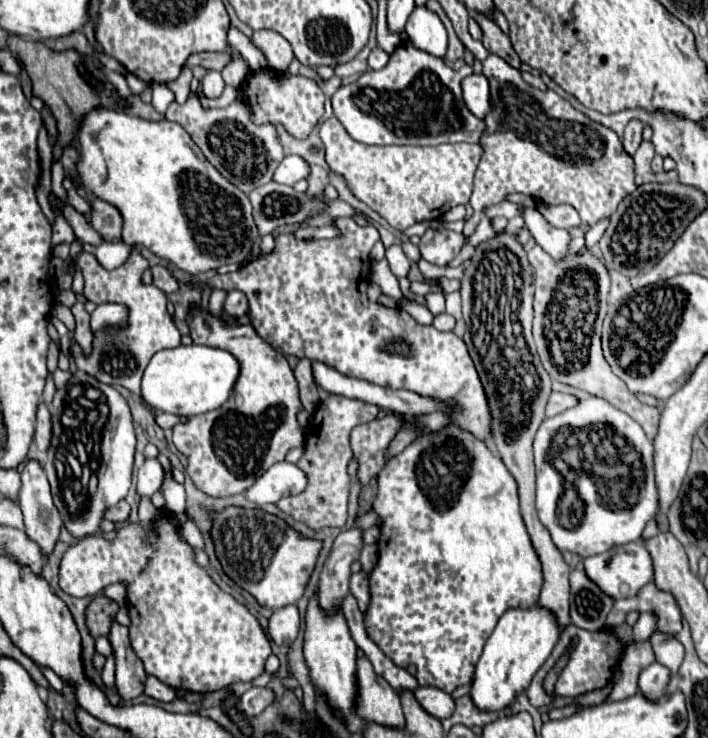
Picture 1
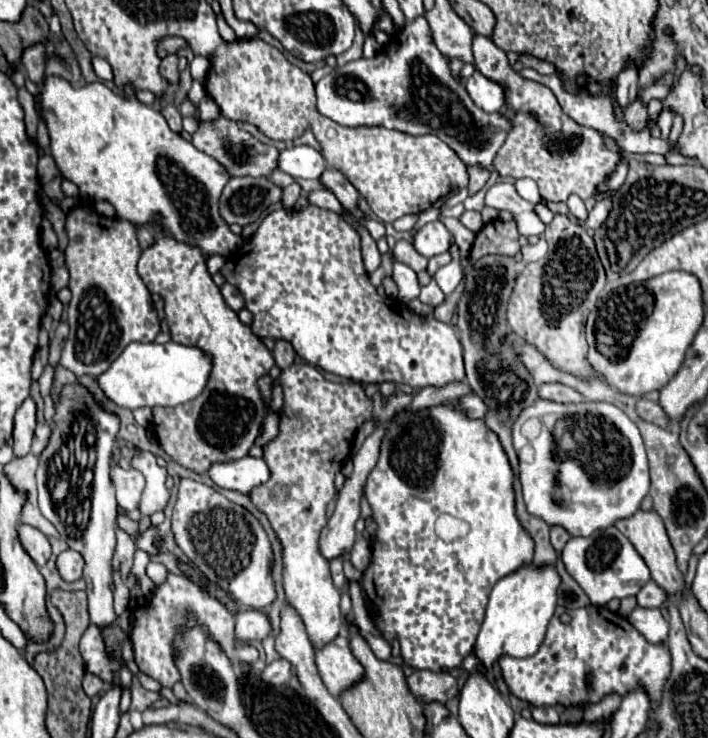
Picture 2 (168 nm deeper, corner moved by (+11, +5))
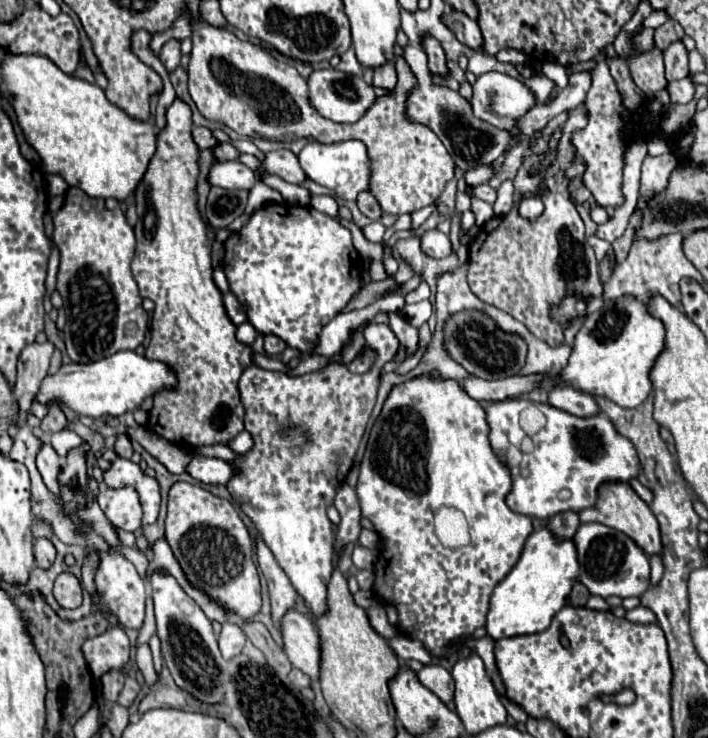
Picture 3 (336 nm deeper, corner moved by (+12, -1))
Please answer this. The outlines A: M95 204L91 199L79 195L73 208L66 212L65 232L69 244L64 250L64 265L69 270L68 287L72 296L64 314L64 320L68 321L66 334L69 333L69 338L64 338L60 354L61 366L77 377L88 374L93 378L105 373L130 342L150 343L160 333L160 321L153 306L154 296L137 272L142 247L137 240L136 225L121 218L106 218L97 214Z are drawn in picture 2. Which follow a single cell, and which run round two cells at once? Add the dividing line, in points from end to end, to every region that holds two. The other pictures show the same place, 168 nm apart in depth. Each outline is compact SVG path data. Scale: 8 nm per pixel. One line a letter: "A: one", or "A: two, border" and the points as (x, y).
A: one

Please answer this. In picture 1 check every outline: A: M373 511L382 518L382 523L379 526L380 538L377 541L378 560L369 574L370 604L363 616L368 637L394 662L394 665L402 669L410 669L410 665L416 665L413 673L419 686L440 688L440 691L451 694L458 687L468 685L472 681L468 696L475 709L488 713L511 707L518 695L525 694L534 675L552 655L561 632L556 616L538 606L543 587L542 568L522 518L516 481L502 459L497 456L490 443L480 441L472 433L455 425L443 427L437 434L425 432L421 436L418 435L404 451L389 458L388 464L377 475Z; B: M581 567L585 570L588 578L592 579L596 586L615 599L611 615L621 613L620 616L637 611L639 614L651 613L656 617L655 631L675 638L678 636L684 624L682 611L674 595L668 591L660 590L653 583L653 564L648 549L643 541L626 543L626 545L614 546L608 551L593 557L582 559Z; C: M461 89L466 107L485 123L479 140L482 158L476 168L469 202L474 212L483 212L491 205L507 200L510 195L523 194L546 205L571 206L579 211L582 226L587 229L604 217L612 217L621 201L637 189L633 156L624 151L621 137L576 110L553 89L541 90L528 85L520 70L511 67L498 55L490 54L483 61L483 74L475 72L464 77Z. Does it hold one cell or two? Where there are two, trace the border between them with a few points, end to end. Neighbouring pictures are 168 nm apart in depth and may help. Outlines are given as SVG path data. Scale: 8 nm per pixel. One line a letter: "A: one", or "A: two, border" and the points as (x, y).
A: two, border (537, 604), (531, 607), (512, 607), (497, 620), (483, 644), (471, 680)
B: two, border (652, 581), (646, 582), (631, 597), (617, 598), (615, 600)
C: two, border (484, 74), (488, 81), (490, 107), (483, 119)

